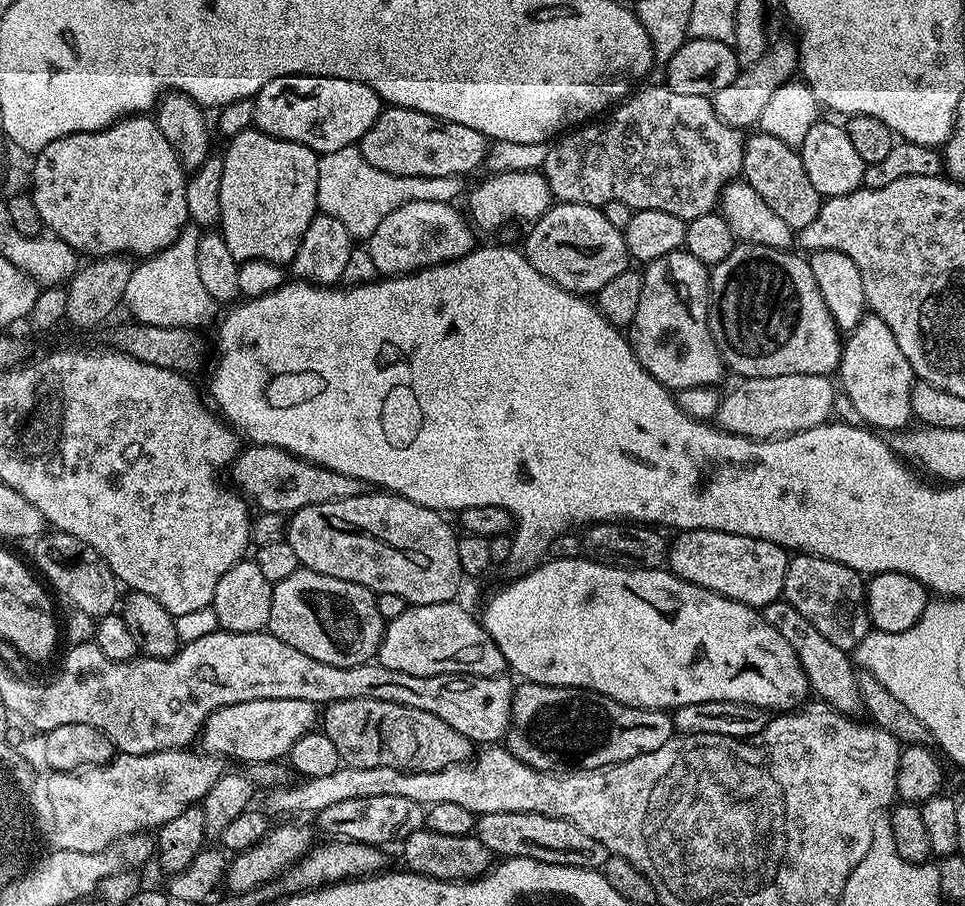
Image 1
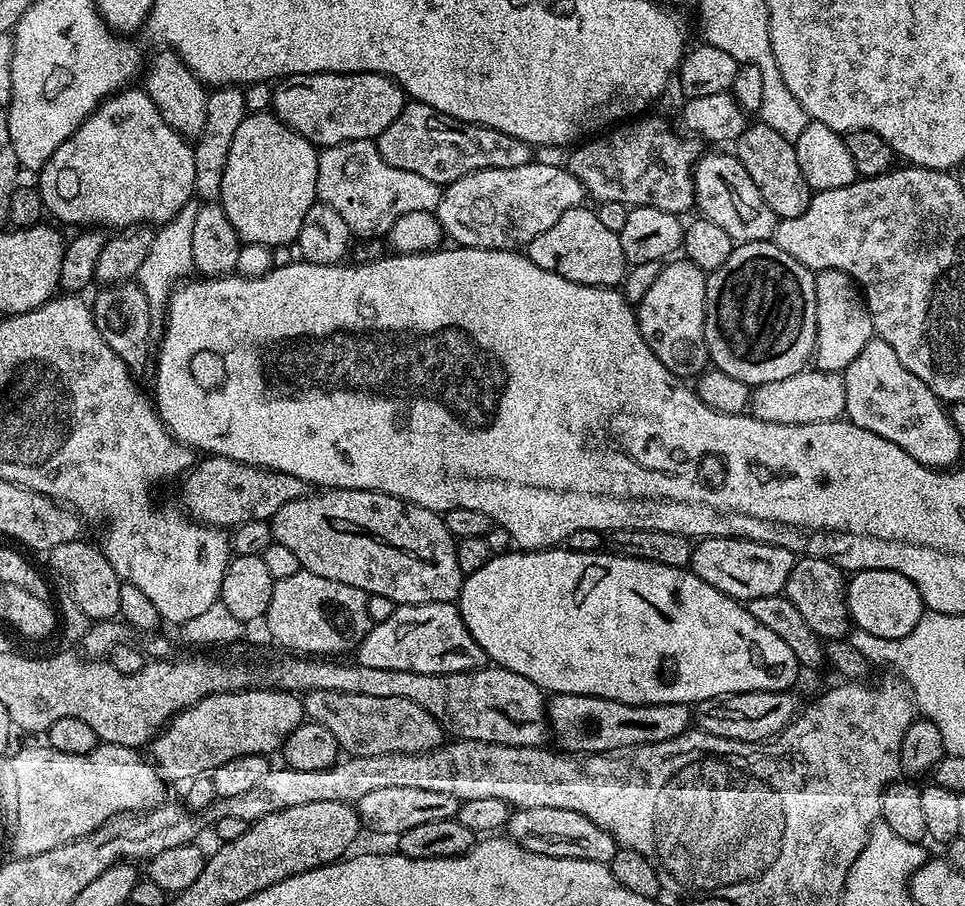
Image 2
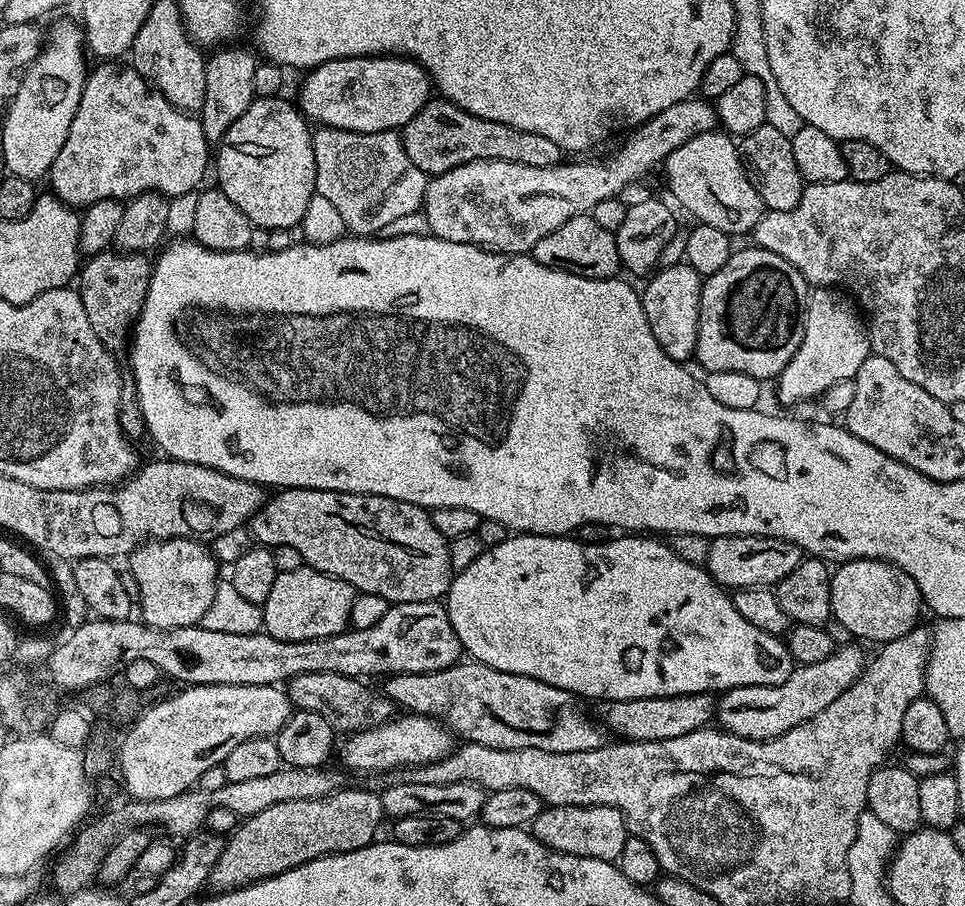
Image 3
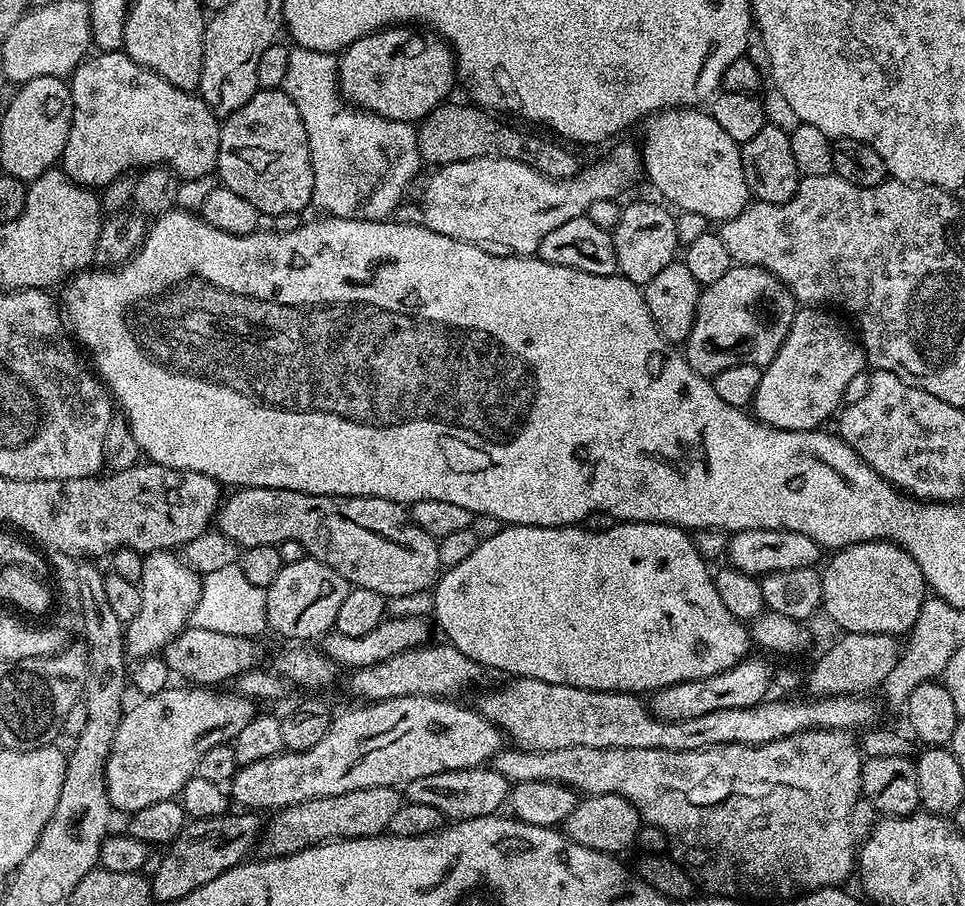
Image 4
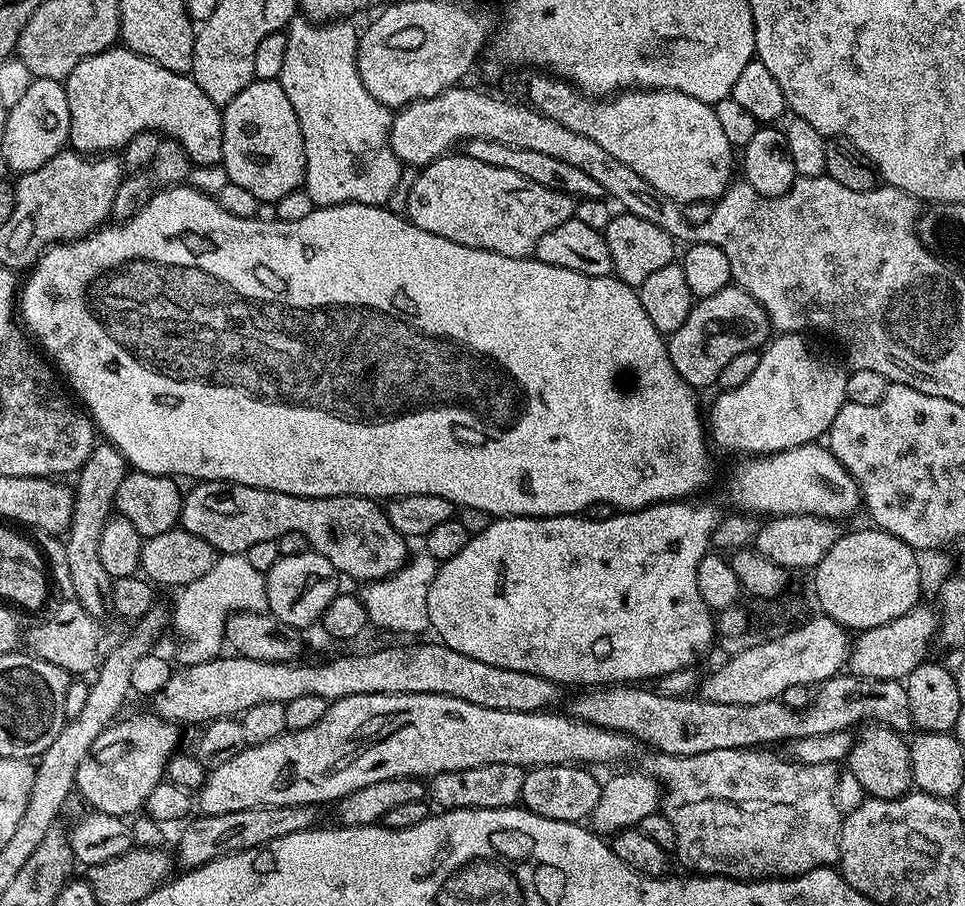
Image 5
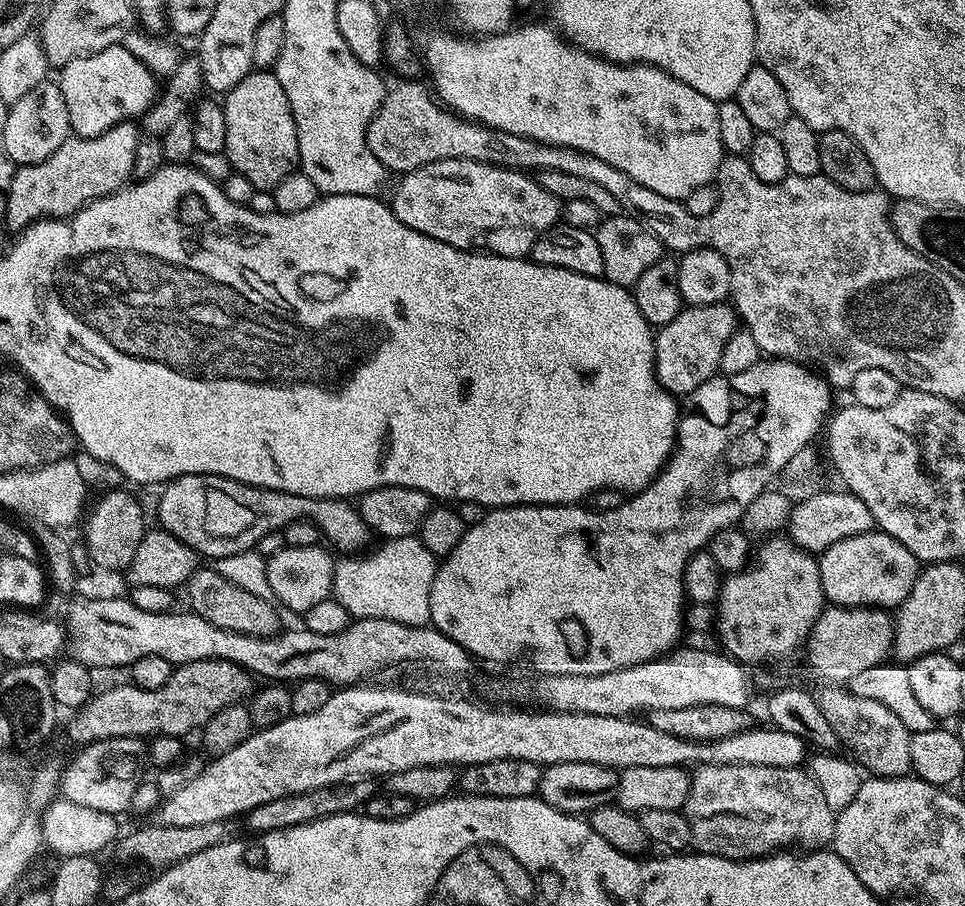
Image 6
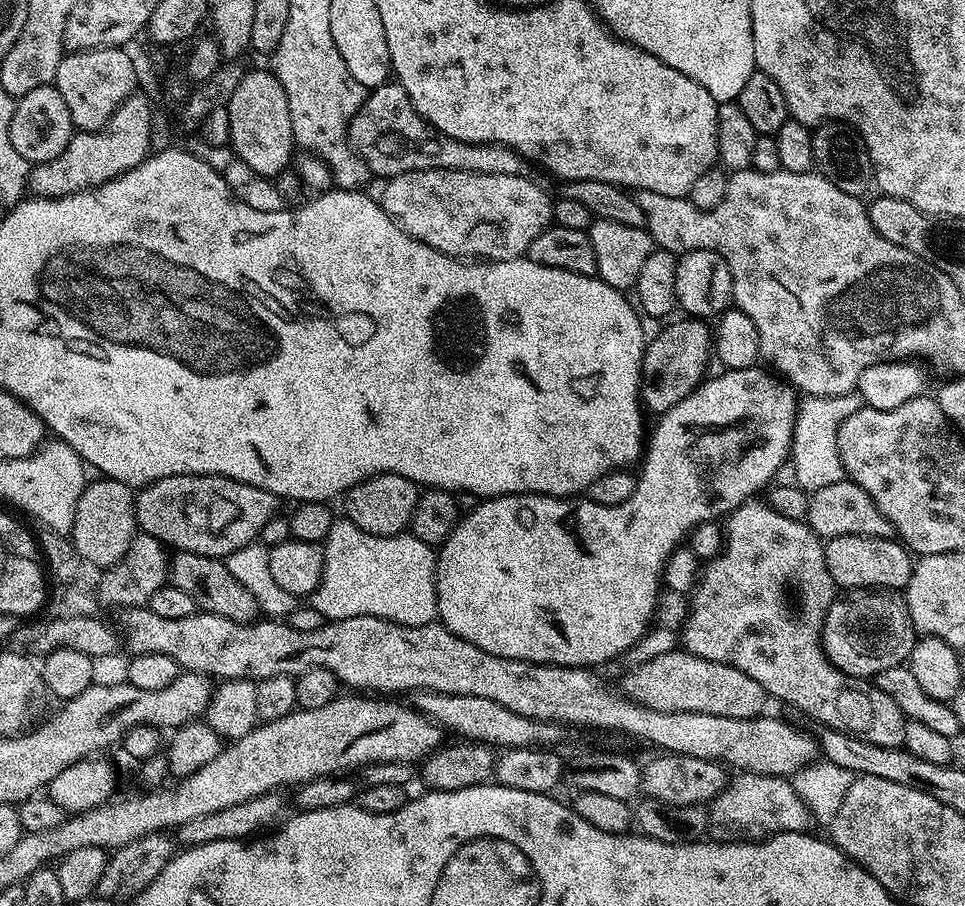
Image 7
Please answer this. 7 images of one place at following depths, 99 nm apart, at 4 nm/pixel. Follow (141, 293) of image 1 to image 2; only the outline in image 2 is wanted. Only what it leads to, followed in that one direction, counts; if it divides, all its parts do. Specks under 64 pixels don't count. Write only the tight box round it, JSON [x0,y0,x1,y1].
[136,201,200,336]

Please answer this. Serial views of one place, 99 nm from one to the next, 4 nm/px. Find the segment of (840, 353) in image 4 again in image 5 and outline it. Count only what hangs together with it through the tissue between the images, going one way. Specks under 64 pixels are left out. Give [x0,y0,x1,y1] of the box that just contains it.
[706,332,848,456]

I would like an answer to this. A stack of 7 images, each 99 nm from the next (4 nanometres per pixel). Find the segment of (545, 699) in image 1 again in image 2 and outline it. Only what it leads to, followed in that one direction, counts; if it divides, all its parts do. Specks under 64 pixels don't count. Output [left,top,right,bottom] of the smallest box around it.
[547,693,692,754]

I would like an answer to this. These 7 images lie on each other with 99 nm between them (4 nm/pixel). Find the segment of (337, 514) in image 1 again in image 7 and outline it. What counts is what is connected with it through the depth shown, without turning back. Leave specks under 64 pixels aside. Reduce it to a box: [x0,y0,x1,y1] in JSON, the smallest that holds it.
[136,476,281,558]

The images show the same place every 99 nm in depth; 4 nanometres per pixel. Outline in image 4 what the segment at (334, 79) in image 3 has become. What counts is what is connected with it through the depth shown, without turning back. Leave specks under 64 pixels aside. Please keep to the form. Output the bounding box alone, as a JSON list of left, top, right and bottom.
[338,26,458,124]

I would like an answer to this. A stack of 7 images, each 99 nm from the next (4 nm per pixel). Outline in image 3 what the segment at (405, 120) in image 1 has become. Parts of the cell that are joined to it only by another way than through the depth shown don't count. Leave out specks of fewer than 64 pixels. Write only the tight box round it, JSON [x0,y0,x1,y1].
[402,98,562,178]

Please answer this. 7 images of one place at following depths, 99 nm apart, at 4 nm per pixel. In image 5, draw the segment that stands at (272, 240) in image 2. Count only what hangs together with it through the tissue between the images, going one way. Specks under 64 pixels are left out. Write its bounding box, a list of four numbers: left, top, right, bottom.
[222,79,306,202]

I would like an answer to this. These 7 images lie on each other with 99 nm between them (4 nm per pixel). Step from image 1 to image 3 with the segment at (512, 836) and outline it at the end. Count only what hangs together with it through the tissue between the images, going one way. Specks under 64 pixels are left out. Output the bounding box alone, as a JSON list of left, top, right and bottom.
[530,806,628,861]

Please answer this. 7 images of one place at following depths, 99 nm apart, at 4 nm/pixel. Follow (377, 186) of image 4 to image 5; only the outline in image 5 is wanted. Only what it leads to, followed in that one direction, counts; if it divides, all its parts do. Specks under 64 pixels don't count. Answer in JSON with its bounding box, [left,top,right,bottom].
[280,18,402,208]

